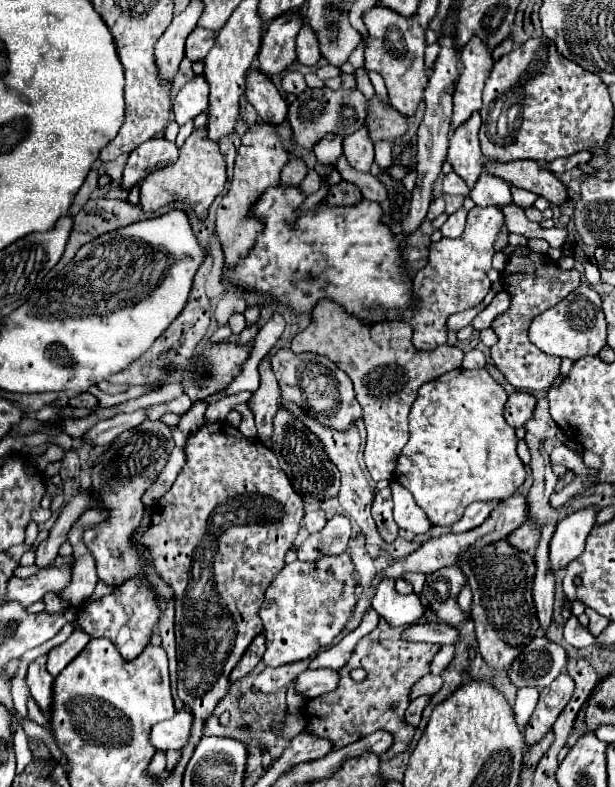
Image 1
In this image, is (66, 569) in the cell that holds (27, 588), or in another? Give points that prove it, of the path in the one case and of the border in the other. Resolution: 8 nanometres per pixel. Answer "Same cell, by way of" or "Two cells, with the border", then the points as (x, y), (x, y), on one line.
Same cell, by way of (39, 584)

